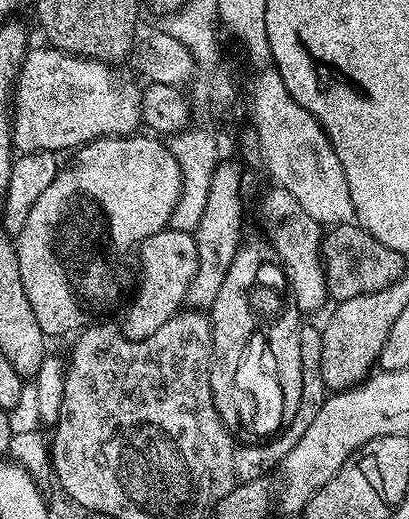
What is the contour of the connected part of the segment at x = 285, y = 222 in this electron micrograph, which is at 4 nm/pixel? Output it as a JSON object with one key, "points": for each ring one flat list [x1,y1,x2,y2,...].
{"points":[[281,187,274,190,262,201,262,217,271,221,274,226,270,229,268,240,278,252,278,259,286,278,290,284,290,293,298,305,299,314,314,313,325,301,328,301,326,291,326,276,322,266,322,239,324,236,323,226,319,225,288,191]]}

